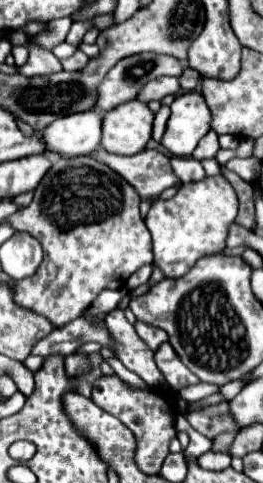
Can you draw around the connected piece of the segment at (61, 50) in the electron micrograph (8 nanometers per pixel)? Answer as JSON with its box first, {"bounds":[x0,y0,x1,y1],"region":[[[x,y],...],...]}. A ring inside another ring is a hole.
{"bounds":[52,41,77,60],"region":[[[64,41],[59,45],[55,46],[52,51],[59,60],[63,60],[72,56],[77,49],[77,46],[69,44],[66,41]]]}

